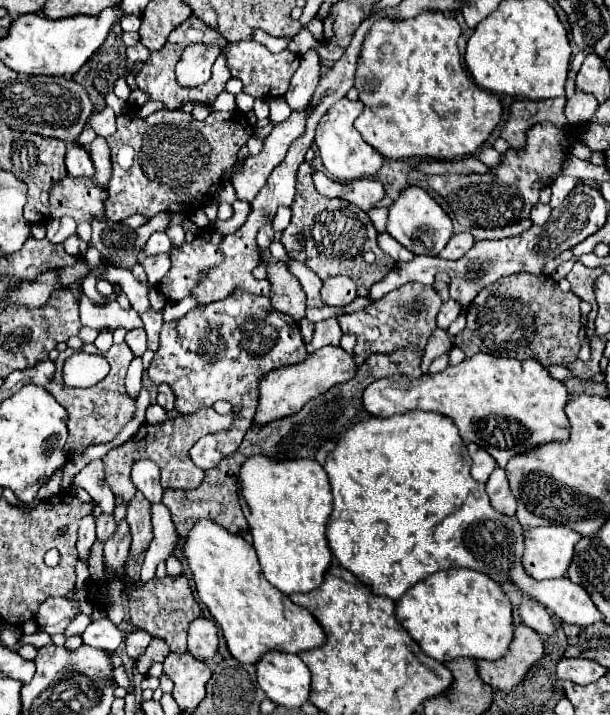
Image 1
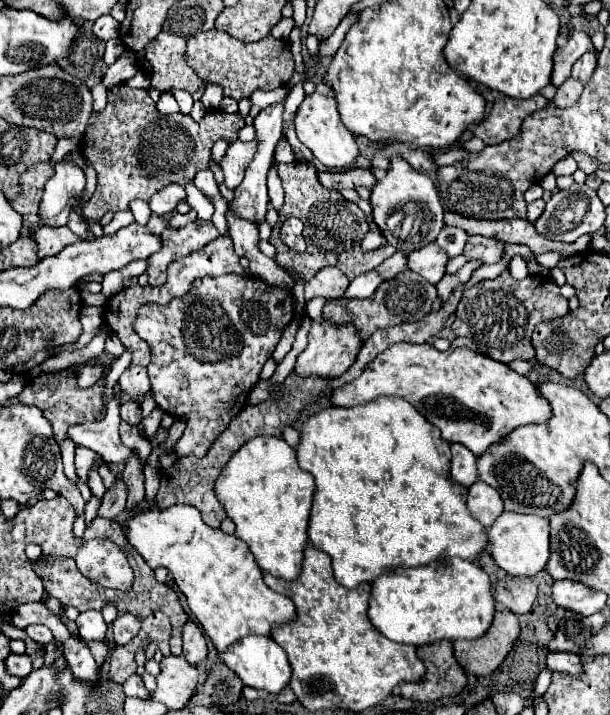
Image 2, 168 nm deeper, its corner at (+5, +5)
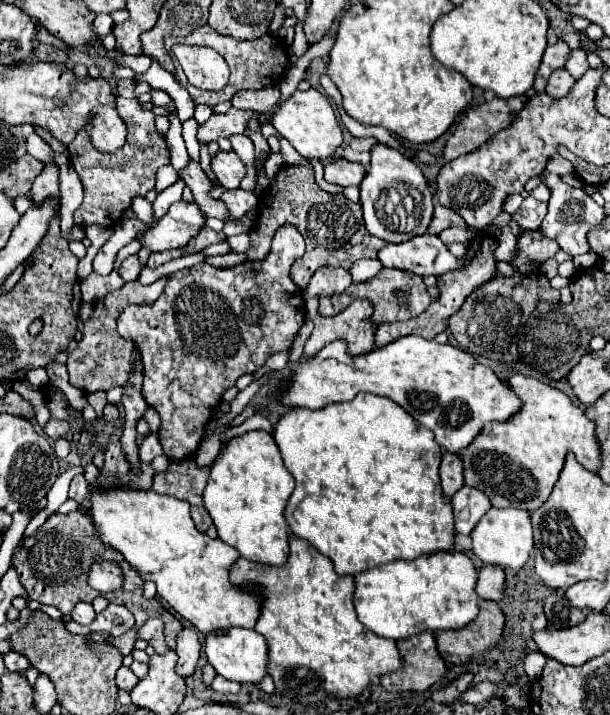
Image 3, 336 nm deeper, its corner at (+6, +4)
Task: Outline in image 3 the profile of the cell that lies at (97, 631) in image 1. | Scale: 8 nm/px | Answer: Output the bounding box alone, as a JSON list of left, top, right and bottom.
[72,602,96,624]

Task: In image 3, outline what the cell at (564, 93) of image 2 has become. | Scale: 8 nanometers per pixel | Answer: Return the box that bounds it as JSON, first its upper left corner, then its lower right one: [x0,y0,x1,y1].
[546,68,574,98]

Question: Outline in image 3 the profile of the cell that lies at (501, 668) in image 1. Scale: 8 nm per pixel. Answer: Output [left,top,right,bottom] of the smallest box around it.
[436,600,504,664]

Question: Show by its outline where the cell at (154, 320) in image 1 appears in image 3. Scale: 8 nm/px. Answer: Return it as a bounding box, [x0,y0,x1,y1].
[66,276,168,394]

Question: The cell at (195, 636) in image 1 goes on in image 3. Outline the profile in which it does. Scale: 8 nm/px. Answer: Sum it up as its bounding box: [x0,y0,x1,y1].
[176,628,200,678]

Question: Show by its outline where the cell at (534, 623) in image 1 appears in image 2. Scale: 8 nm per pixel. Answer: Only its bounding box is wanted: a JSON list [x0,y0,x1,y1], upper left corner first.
[495,579,537,615]

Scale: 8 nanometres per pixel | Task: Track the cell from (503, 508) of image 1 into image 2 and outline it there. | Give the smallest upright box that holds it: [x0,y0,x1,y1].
[467,481,503,527]

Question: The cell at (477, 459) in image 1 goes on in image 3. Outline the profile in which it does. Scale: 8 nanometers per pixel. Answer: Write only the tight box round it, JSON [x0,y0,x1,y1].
[440,452,464,496]

